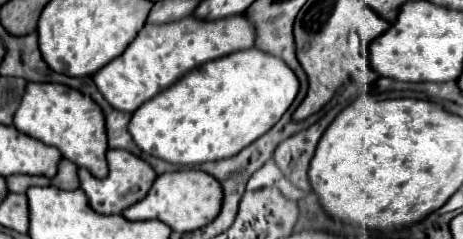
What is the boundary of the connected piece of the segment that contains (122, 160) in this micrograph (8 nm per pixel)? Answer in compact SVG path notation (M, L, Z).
M109 149L107 161L109 161L109 175L105 179L93 177L87 169L79 169L79 179L81 179L81 189L89 197L89 205L97 213L113 215L113 213L125 211L127 207L135 205L137 201L141 201L147 195L147 191L151 189L157 173L153 171L153 167L147 161L143 161L141 157L135 157L133 153L123 151L123 149Z

